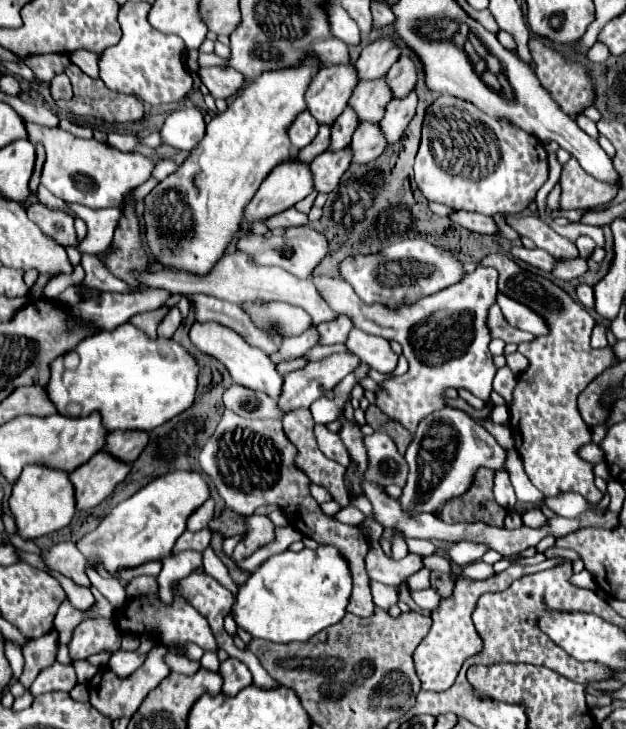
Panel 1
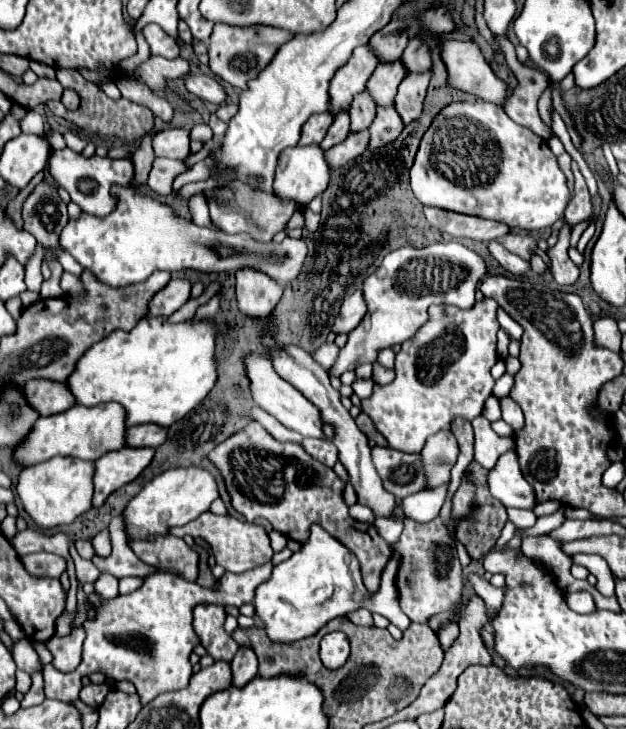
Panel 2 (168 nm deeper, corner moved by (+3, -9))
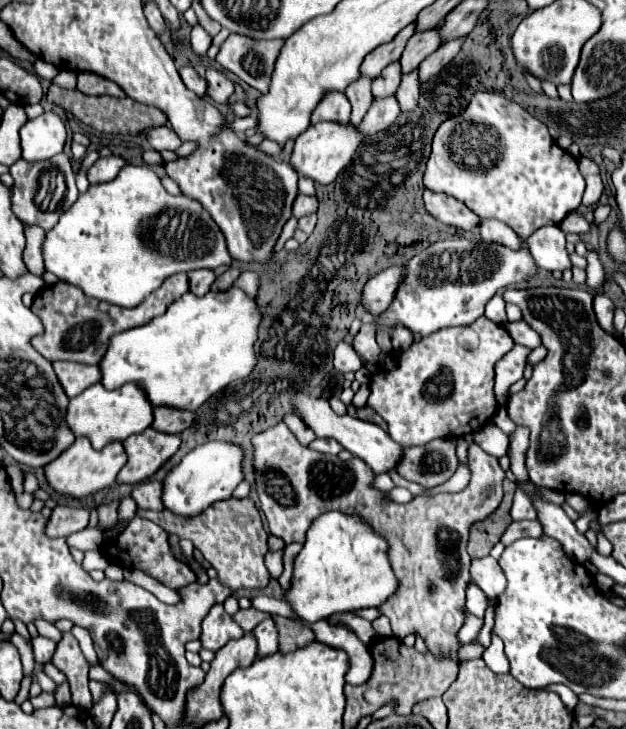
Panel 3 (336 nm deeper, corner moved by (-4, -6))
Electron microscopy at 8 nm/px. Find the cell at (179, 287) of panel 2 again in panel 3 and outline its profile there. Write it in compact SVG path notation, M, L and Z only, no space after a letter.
M200 269L200 271L190 271L188 273L188 283L190 283L190 293L194 295L204 295L210 285L214 283L216 275L210 271L210 269Z

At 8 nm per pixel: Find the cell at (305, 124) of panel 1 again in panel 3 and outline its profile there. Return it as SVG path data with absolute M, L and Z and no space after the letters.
M330 93L318 103L316 111L312 111L312 125L320 121L334 121L334 123L348 123L350 119L350 103L344 93Z

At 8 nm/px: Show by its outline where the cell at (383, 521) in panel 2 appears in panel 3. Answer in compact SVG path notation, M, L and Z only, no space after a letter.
M460 465L460 469L456 471L456 475L454 475L450 481L446 481L446 483L434 487L434 489L428 489L424 495L438 495L438 493L454 493L454 491L462 491L462 489L468 485L468 479L470 479L468 465Z

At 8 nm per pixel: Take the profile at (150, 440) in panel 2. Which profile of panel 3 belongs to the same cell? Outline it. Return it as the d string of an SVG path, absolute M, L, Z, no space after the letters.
M156 407L154 409L154 423L152 429L160 433L174 433L178 435L186 427L190 427L194 419L192 411L180 411L180 409L168 409L168 407Z

